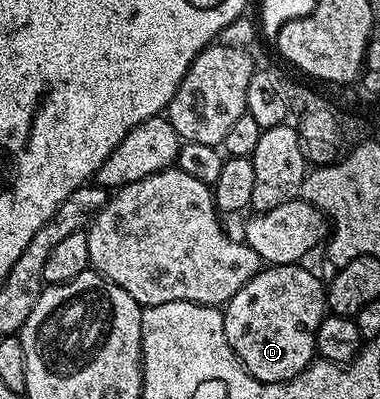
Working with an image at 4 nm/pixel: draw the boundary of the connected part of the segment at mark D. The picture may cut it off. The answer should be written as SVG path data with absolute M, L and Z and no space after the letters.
M276 263L263 266L251 277L248 285L239 289L224 304L224 333L228 337L228 345L236 353L242 368L262 383L286 383L296 377L305 367L309 367L316 359L316 329L320 321L328 314L326 306L326 287L309 271L297 263Z

